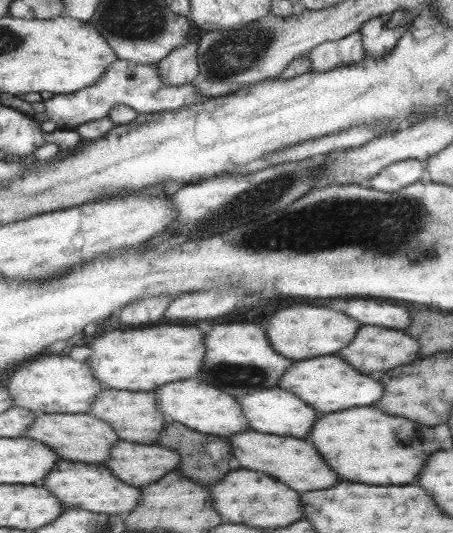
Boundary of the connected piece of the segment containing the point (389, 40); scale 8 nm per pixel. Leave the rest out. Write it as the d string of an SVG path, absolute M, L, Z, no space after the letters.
M374 17L360 27L363 47L367 56L382 58L397 47L399 37L404 33L404 22L393 29L386 27L387 17Z

